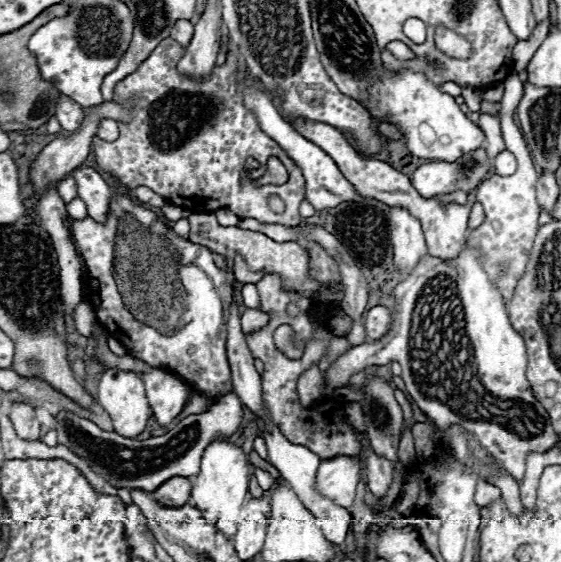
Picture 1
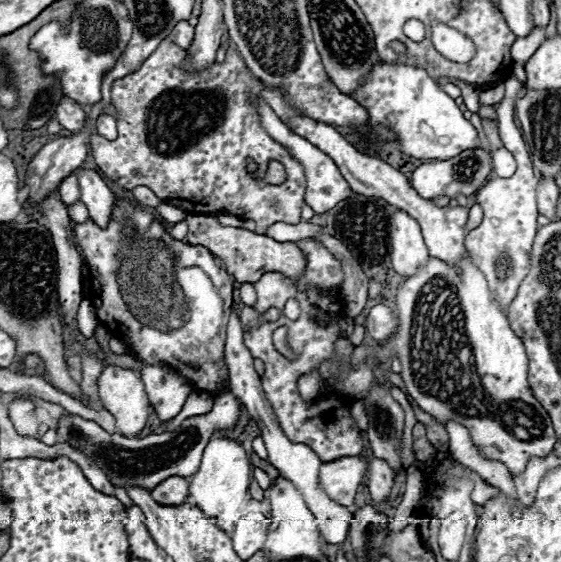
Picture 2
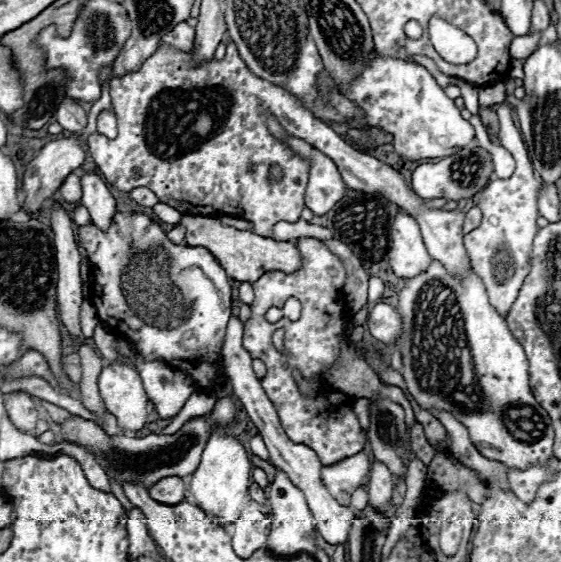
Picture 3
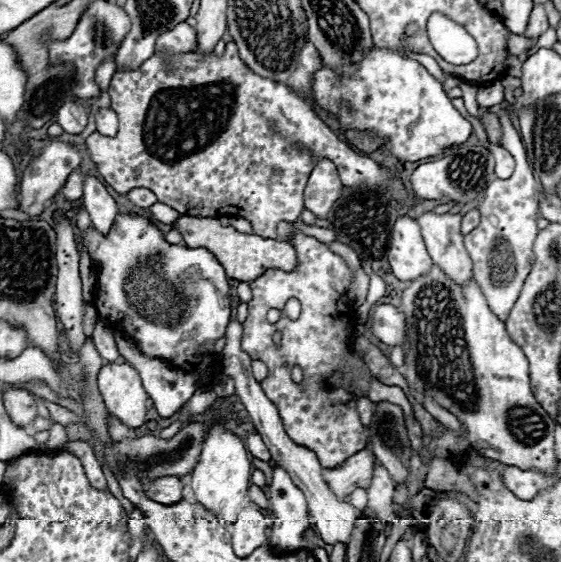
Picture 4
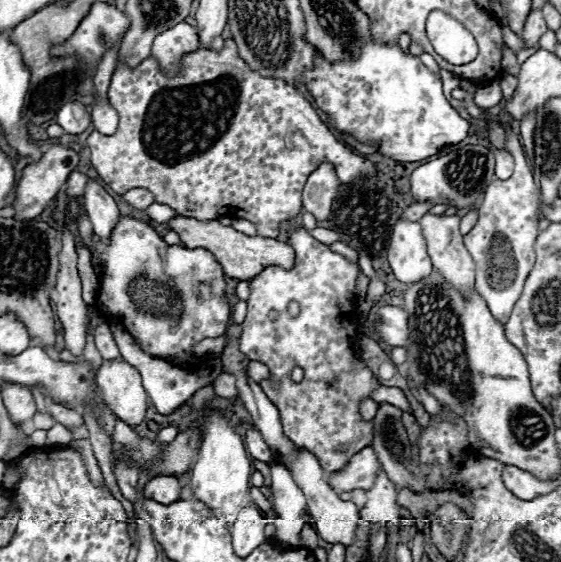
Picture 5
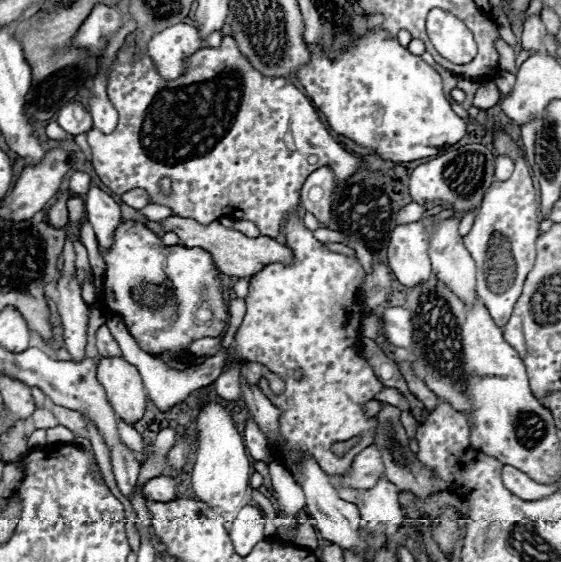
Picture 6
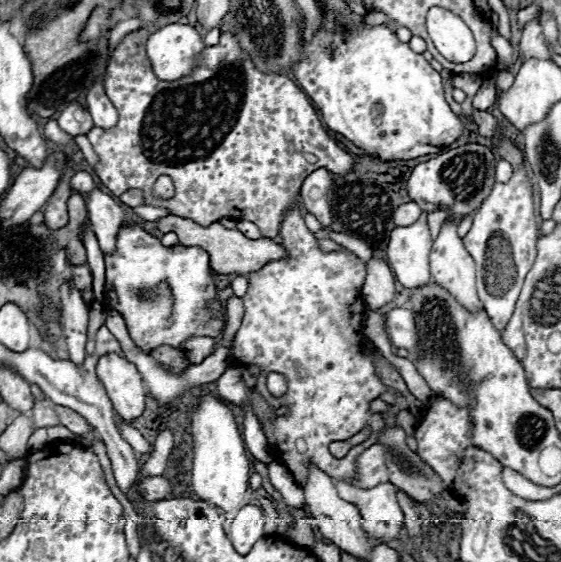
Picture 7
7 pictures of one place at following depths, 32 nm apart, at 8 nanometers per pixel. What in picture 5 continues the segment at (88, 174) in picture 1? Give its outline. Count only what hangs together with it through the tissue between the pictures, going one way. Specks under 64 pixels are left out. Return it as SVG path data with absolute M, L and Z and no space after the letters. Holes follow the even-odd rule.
M88 180L86 192L82 196L82 206L90 216L90 222L94 224L94 232L102 238L108 240L112 228L118 222L120 210L114 202L114 198L104 190L104 186L96 180Z

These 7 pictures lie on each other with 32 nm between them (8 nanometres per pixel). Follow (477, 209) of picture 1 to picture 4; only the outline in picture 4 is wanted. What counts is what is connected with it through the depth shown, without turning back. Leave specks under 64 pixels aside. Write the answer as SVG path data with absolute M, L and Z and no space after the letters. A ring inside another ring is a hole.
M472 208L468 214L464 214L464 220L462 220L462 234L468 234L470 230L474 230L480 222L480 212L476 208Z

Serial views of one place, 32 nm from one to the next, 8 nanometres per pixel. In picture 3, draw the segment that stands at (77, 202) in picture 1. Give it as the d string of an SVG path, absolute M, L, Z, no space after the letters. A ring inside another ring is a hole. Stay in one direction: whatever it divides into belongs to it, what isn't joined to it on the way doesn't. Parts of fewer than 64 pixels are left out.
M76 204L74 208L72 208L72 220L74 220L74 224L76 226L84 226L84 224L88 224L90 222L90 216L88 216L88 210L82 206L82 204Z

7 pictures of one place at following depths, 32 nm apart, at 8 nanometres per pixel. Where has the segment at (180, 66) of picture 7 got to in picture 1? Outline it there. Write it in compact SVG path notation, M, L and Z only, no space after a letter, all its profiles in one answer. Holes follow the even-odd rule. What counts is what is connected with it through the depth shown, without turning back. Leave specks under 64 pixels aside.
M178 20L170 32L170 36L180 44L180 46L188 46L190 38L192 38L192 32L194 32L194 26L190 20Z

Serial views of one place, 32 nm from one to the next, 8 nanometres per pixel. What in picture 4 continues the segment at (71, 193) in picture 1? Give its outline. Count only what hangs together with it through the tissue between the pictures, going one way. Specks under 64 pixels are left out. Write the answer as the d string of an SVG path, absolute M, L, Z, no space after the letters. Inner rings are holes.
M72 172L72 174L68 176L68 180L66 180L66 184L62 186L60 192L64 194L66 200L76 202L76 200L82 198L82 182L84 182L84 176L82 176L80 172Z

